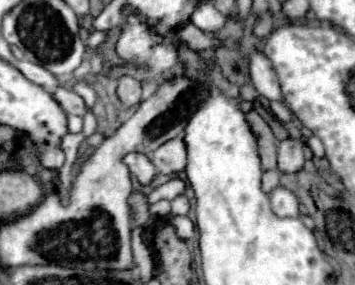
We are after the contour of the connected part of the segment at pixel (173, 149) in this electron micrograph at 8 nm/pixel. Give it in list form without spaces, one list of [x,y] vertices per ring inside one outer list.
[[[182,137],[170,139],[164,145],[160,145],[152,153],[150,161],[154,163],[154,167],[162,175],[178,175],[180,171],[184,171],[184,167],[186,167],[186,147],[184,147]]]

